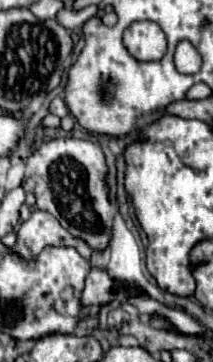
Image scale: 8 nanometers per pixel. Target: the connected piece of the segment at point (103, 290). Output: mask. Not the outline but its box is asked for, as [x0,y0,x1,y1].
[82,268,114,306]

